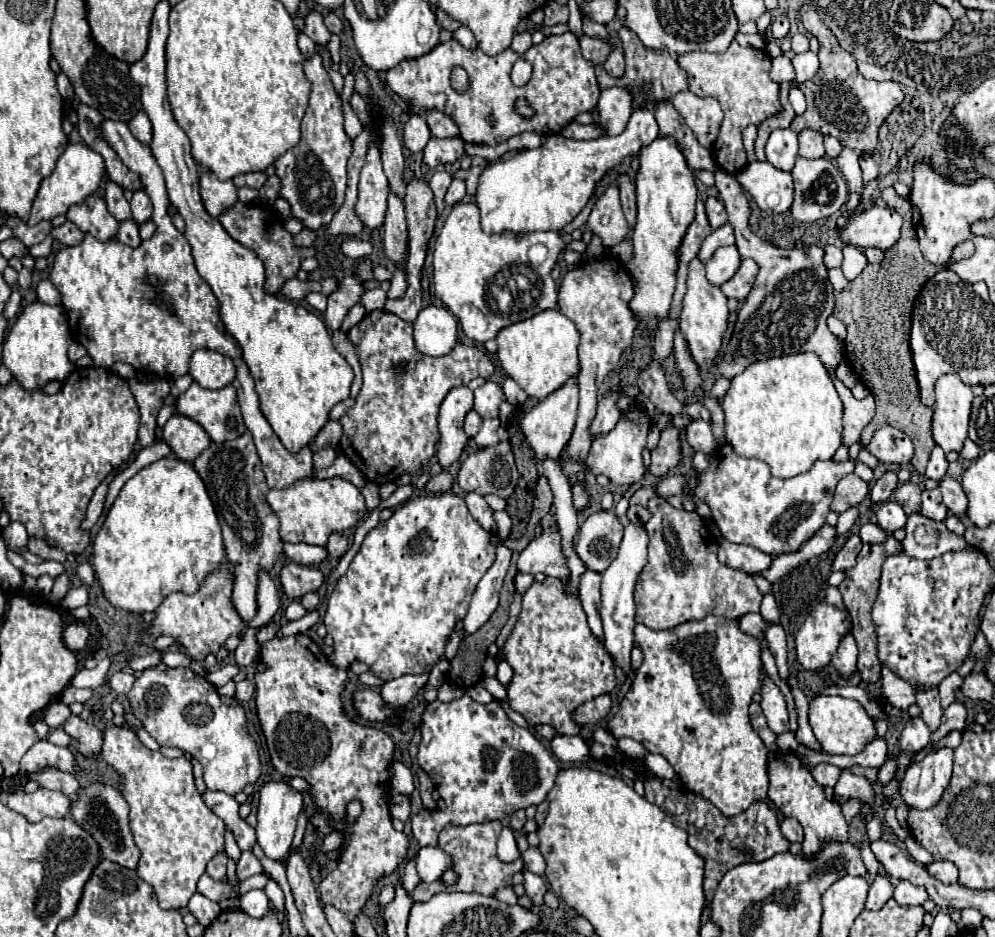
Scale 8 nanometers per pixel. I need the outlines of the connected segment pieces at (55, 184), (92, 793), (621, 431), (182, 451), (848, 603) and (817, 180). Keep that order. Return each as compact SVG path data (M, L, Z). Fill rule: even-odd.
M81 143L67 145L63 155L57 159L55 171L47 179L43 179L43 183L39 187L39 193L33 201L29 223L35 225L41 219L49 221L57 215L65 215L69 211L69 207L73 207L73 205L85 203L87 197L97 193L99 185L103 183L103 177L105 177L105 163L99 153L95 153L93 149L89 149L87 145L81 145Z
M89 783L77 791L77 799L71 801L71 815L73 821L93 835L93 839L99 845L99 851L105 859L127 867L137 869L137 863L141 859L141 851L133 841L133 833L129 827L129 805L123 799L123 795L105 783Z
M635 403L629 411L625 411L617 423L617 427L599 437L599 441L593 441L593 447L587 457L587 467L593 475L605 475L617 485L633 485L637 481L643 481L645 477L645 465L641 459L641 451L645 449L645 437L649 433L649 419L645 411Z
M173 415L165 423L163 439L171 447L171 451L185 463L193 463L211 445L205 429L183 415Z
M889 537L885 543L881 545L863 545L859 557L857 557L857 565L845 571L845 581L839 585L839 591L843 595L843 605L847 607L853 627L851 627L851 635L855 637L855 643L859 647L859 659L857 659L857 669L861 673L861 679L865 683L875 683L879 681L879 673L881 673L881 663L877 659L877 633L875 633L875 625L871 621L871 607L877 599L877 591L879 591L879 575L881 575L881 563L885 563L887 557L895 555L901 551L901 543L895 541L893 537Z
M797 157L797 163L795 163L795 169L791 171L791 175L795 181L795 201L791 205L791 215L797 221L811 223L811 221L831 217L833 213L837 213L841 209L841 205L849 197L847 181L843 179L837 165L833 161L829 161L827 157L821 157L821 159Z

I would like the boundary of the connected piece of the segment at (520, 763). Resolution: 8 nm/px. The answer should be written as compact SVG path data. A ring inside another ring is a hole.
M467 693L451 703L433 701L425 707L421 717L421 743L417 761L421 769L431 777L435 789L439 791L441 799L445 801L445 811L437 815L437 811L419 811L411 817L411 829L415 833L417 843L435 845L439 831L447 825L471 825L471 823L485 823L493 819L505 819L513 811L527 809L529 805L539 805L545 801L555 777L559 773L559 765L555 757L543 747L543 743L529 731L515 725L503 707L497 701L487 705L473 701Z

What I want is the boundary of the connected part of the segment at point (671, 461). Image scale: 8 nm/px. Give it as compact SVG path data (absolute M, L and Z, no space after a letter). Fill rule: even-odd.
M665 429L661 433L659 443L653 451L651 451L651 465L649 471L655 476L664 476L669 469L677 467L679 463L679 433L677 429Z

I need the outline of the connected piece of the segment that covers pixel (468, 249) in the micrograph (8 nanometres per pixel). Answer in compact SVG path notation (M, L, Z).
M593 195L581 213L561 231L523 235L487 235L479 225L479 207L475 203L453 205L435 243L433 291L455 315L469 339L485 343L513 323L555 309L557 293L551 271L565 247L563 233L570 234L587 222L598 197Z

